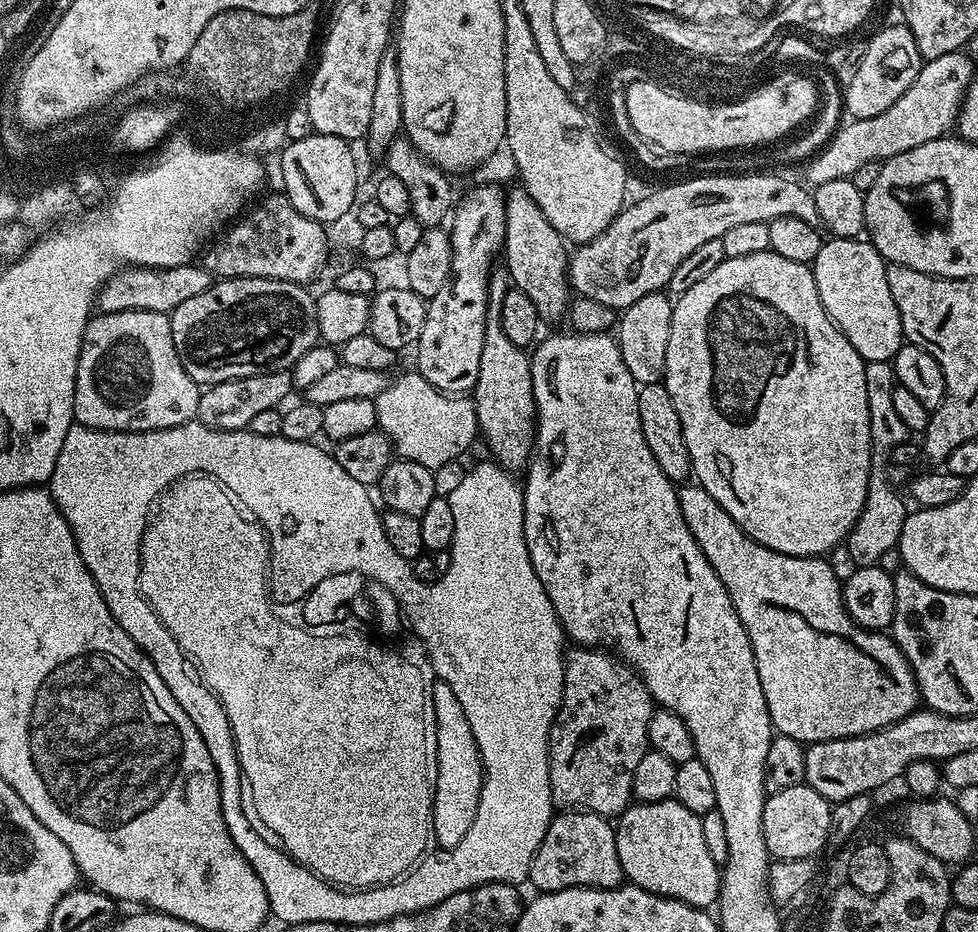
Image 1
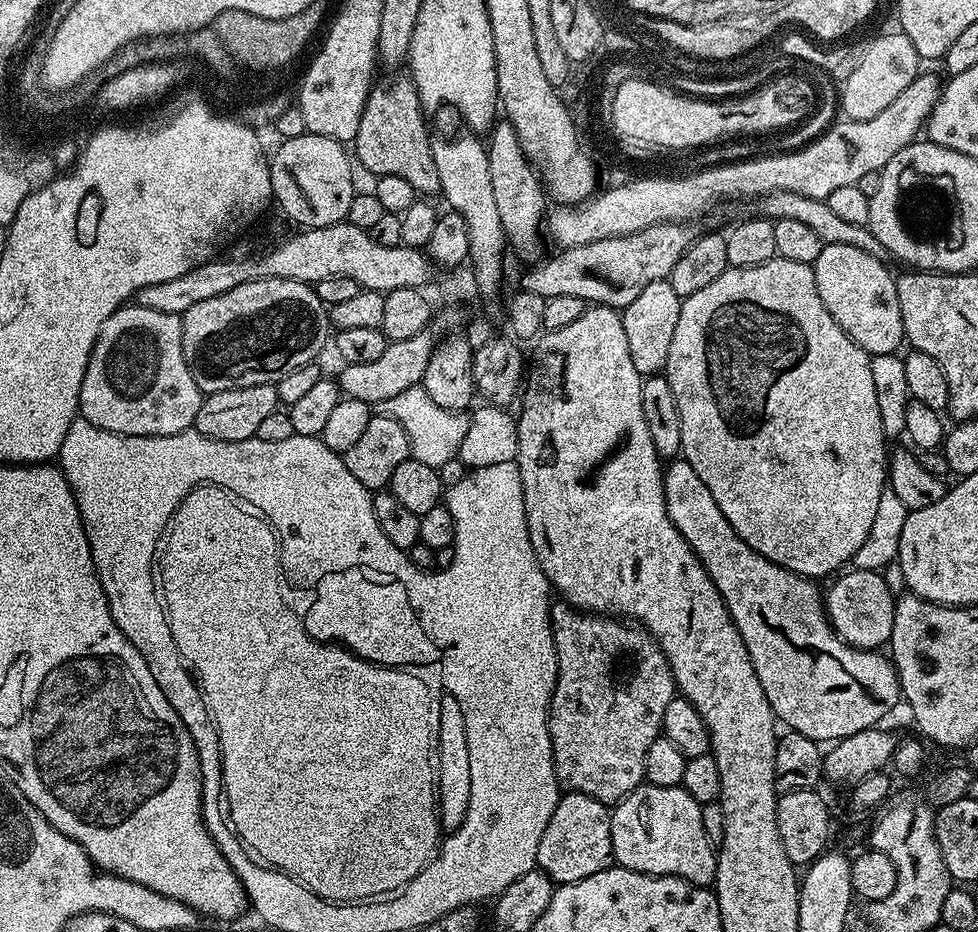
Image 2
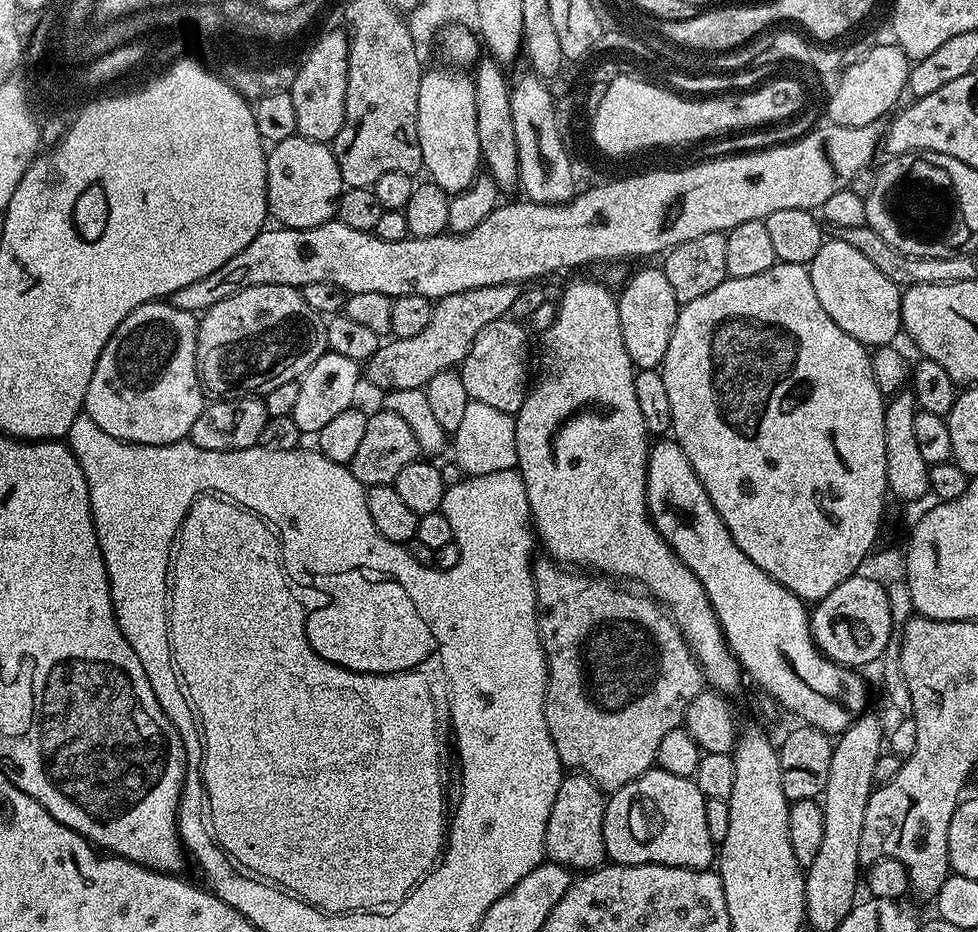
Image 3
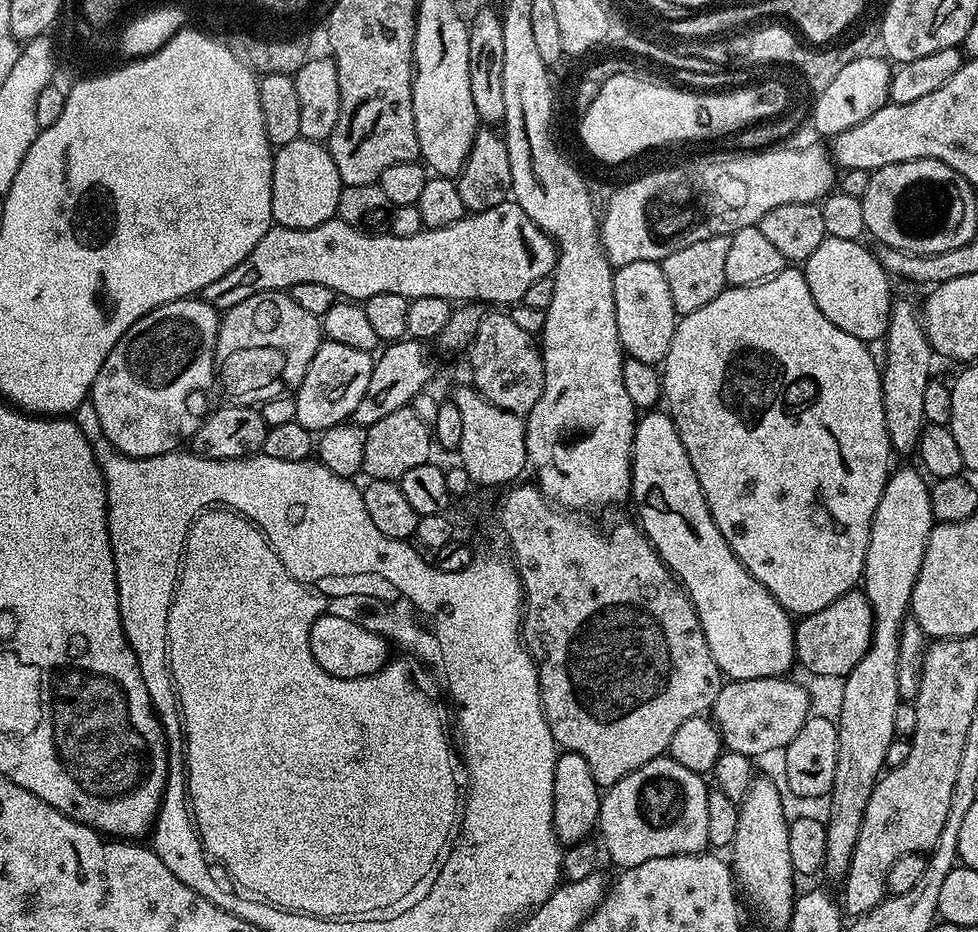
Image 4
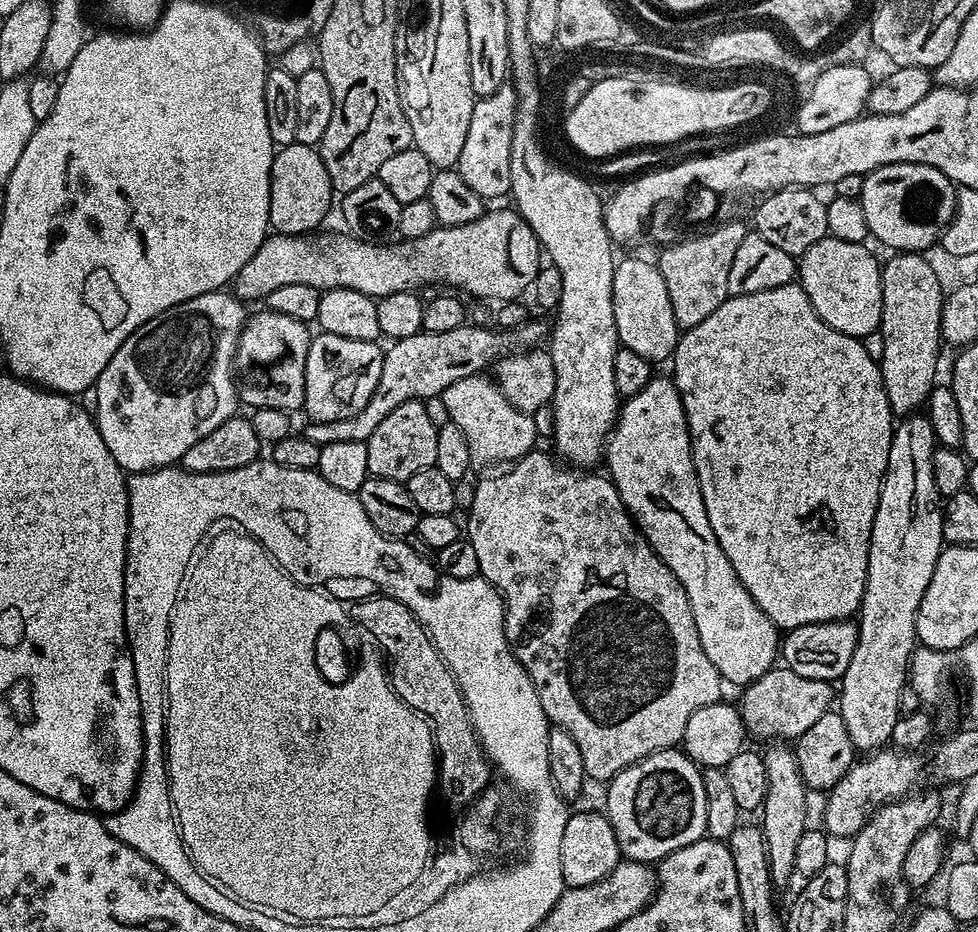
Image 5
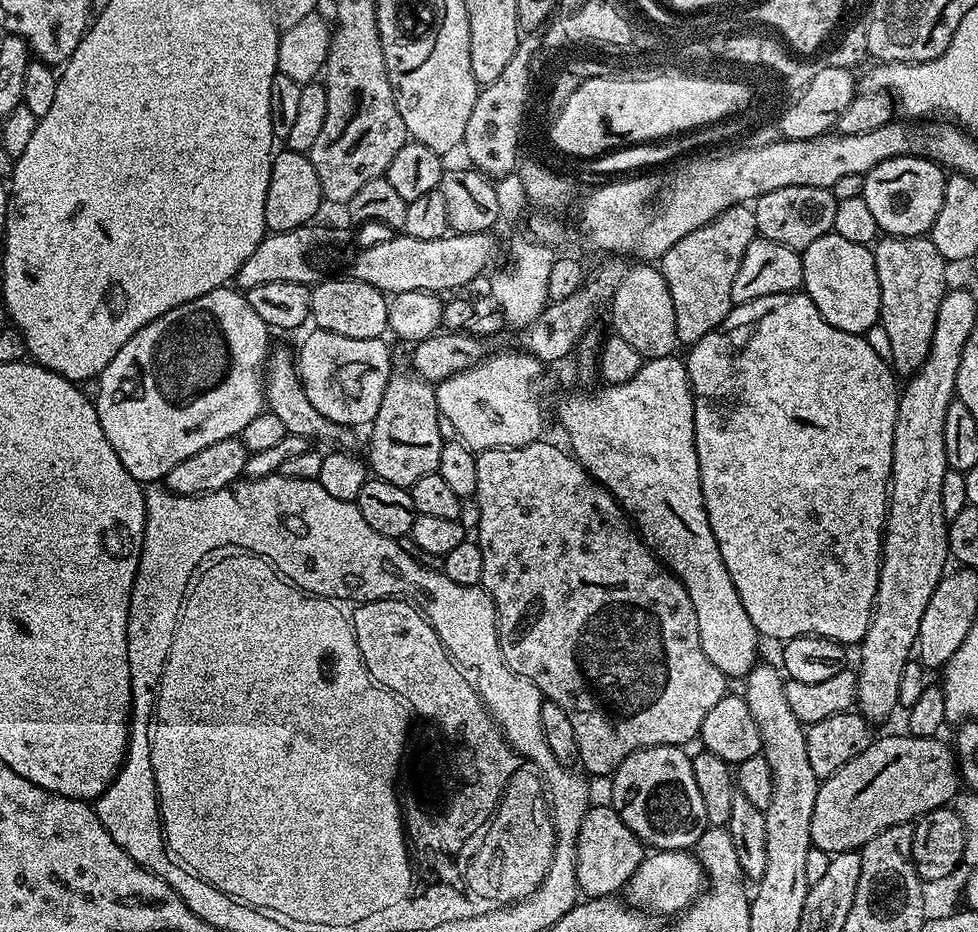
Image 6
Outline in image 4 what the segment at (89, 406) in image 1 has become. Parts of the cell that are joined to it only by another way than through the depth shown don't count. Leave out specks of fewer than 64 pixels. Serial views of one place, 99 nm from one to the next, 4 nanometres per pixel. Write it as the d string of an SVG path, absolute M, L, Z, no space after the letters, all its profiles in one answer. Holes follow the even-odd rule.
M203 298L171 300L150 310L110 350L98 378L92 384L90 402L98 414L100 428L116 451L124 456L161 456L177 451L183 442L191 441L198 426L210 411L208 391L218 376L216 366L216 335L221 313Z

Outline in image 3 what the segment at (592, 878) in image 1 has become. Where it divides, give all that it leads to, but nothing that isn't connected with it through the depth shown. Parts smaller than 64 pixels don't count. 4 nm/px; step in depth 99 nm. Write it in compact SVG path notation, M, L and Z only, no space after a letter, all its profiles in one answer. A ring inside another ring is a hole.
M568 774L558 786L554 806L550 806L550 818L544 831L544 851L547 859L571 870L591 870L605 863L604 806L605 793L601 792L590 777Z

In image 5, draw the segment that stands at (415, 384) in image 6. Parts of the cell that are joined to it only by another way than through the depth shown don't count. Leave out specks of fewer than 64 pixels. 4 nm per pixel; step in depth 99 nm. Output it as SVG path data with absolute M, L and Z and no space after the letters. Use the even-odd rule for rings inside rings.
M422 400L402 402L370 434L368 446L368 471L381 480L399 480L406 482L418 474L418 470L436 467L438 458L438 434L434 422L426 414L426 403Z

